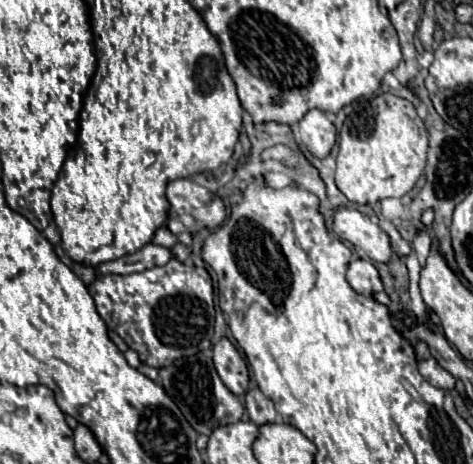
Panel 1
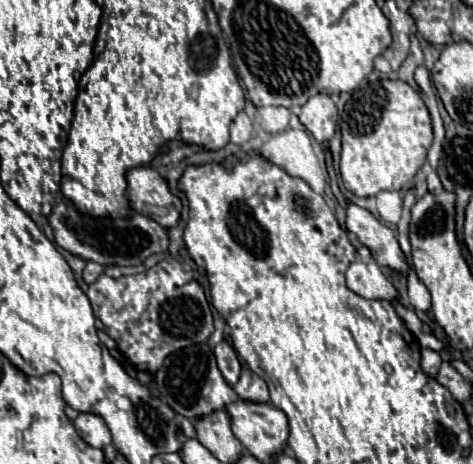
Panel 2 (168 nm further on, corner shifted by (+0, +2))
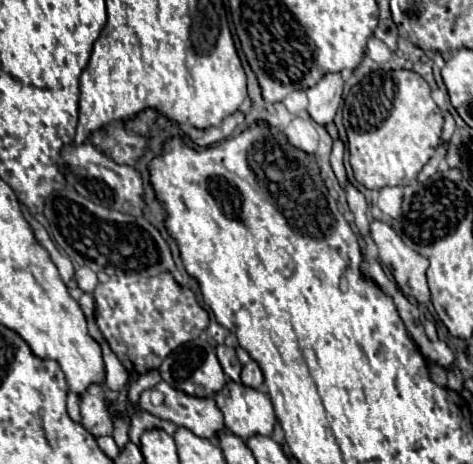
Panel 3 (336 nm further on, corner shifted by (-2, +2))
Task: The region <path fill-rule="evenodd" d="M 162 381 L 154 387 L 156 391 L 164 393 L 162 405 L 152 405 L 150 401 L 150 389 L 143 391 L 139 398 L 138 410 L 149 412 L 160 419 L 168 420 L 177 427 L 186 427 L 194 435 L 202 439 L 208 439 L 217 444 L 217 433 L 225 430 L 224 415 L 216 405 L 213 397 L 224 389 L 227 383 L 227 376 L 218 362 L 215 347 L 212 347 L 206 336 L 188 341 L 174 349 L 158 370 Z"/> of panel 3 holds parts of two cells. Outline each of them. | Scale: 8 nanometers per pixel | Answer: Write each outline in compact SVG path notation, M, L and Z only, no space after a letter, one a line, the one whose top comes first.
M202 336L188 341L174 349L163 363L160 364L158 370L162 376L162 380L171 385L173 389L177 389L191 397L214 397L218 391L224 389L227 383L227 376L218 362L215 347L212 347L206 336Z
M163 380L155 386L154 389L156 391L164 393L162 405L152 405L152 401L150 401L150 389L147 389L148 391L143 391L140 394L138 410L146 411L160 419L168 420L177 427L186 427L197 437L208 439L208 441L213 441L214 444L217 444L217 433L225 430L225 424L224 415L220 412L218 405L216 405L215 399L212 397L191 397L190 395L186 395L186 393L173 389L171 385L168 385Z

